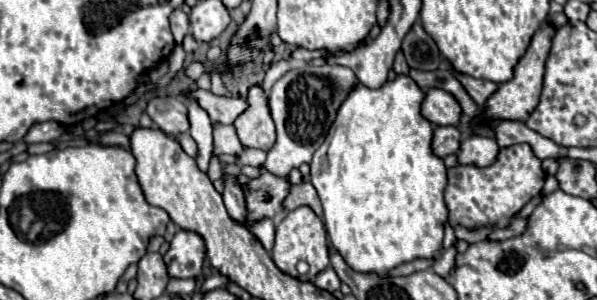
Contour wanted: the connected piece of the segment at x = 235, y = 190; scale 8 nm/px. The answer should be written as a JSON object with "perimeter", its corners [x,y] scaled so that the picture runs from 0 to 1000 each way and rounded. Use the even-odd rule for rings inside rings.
{"perimeter":[[[379,580],[375,587],[375,640],[372,640],[375,680],[382,713],[395,733],[395,740],[409,740],[412,727],[412,687],[409,687],[409,633],[402,627],[395,587]]]}

